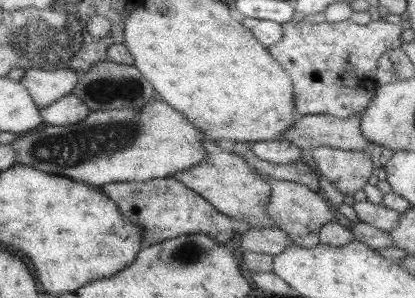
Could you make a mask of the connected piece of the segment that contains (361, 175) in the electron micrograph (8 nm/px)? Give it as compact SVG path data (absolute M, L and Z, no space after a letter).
M320 145L311 149L311 157L319 173L344 195L353 195L367 183L376 171L368 149L346 151Z

